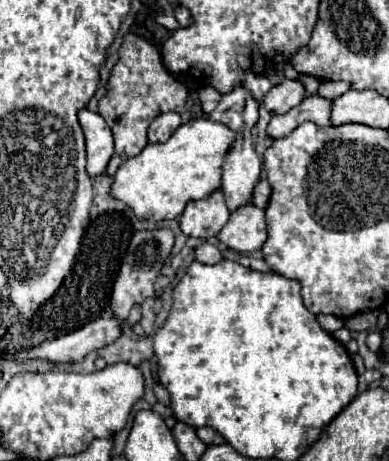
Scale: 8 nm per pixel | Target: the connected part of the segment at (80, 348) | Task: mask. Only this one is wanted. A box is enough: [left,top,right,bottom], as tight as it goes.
[17,316,123,362]

